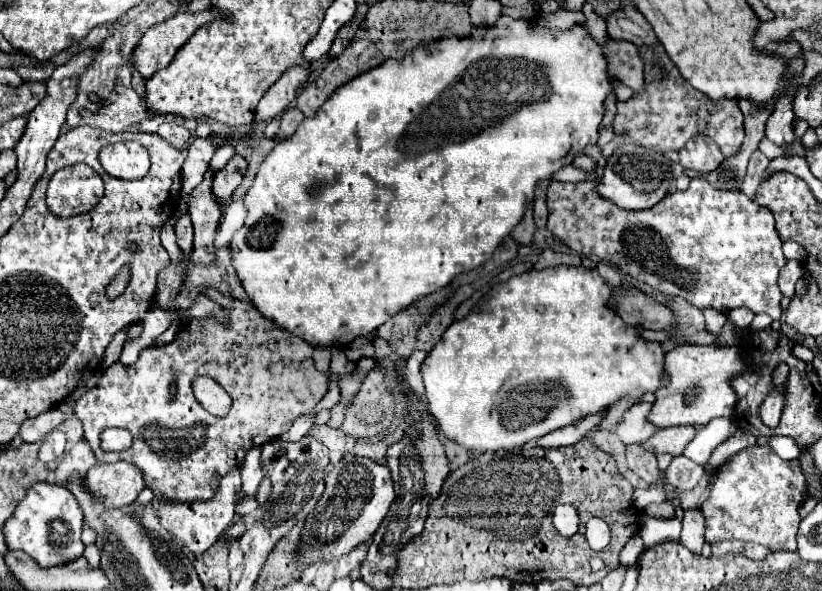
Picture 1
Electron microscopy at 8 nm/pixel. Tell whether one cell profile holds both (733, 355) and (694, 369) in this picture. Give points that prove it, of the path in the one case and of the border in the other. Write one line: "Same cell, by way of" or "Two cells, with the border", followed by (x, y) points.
Same cell, by way of (714, 367)

